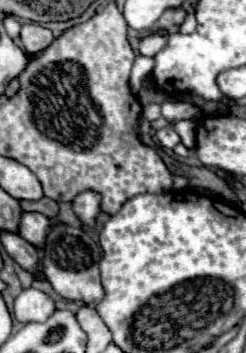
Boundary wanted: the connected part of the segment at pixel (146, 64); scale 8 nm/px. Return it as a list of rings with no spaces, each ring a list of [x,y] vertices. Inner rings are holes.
[[[139,55],[139,57],[135,59],[133,71],[131,71],[131,89],[135,89],[135,93],[137,93],[139,87],[141,87],[141,79],[143,79],[147,73],[151,73],[153,65],[155,65],[155,59],[153,59],[153,57]]]

